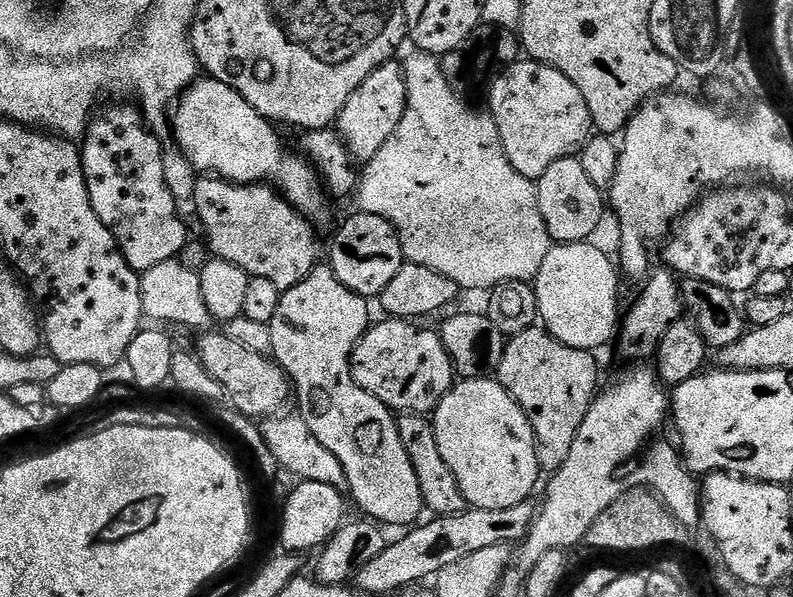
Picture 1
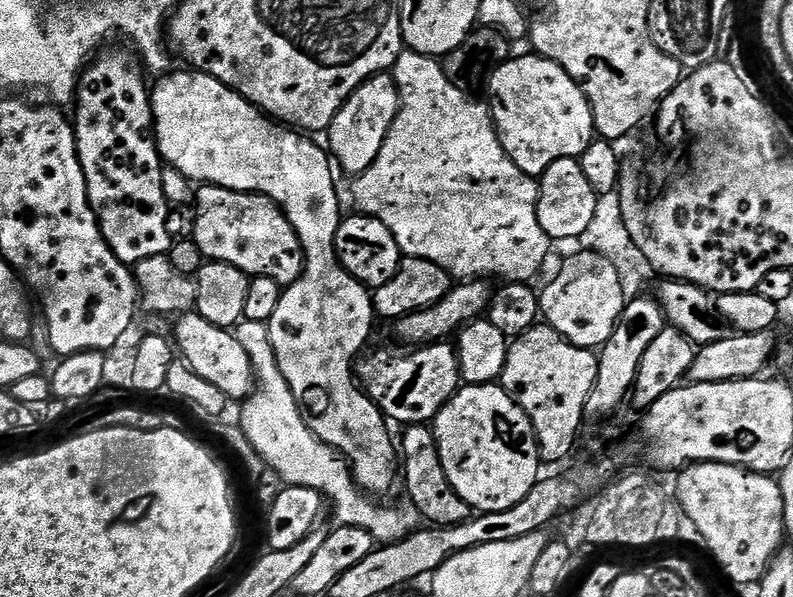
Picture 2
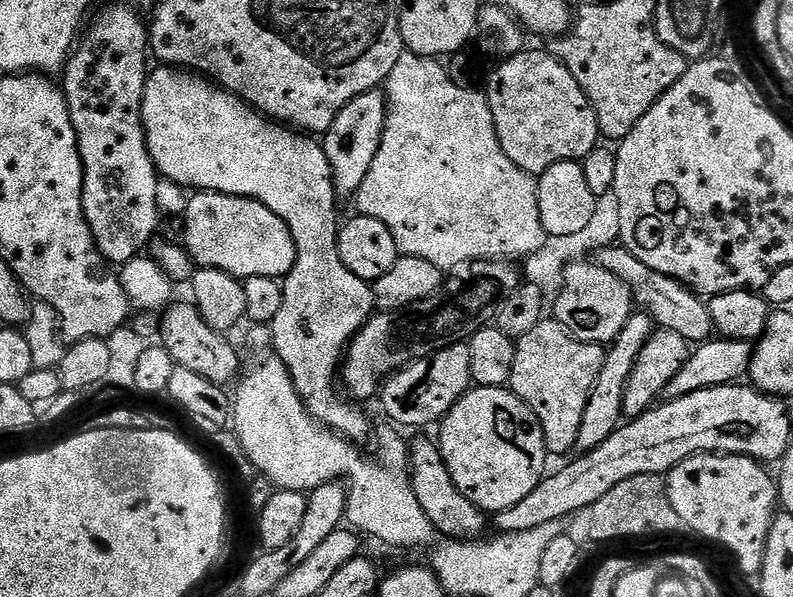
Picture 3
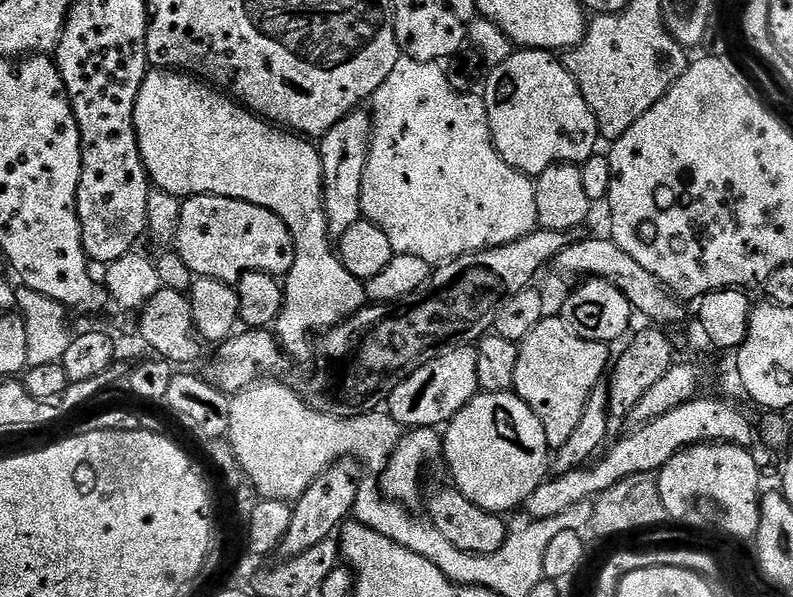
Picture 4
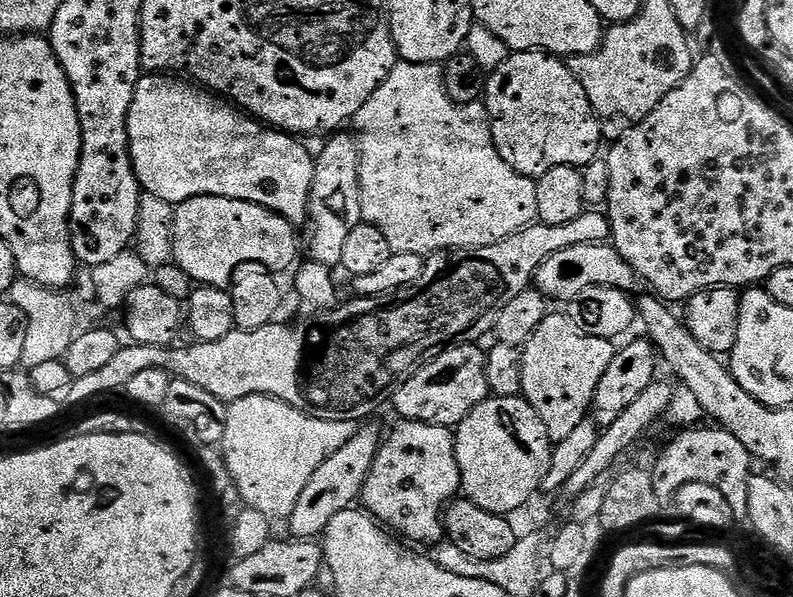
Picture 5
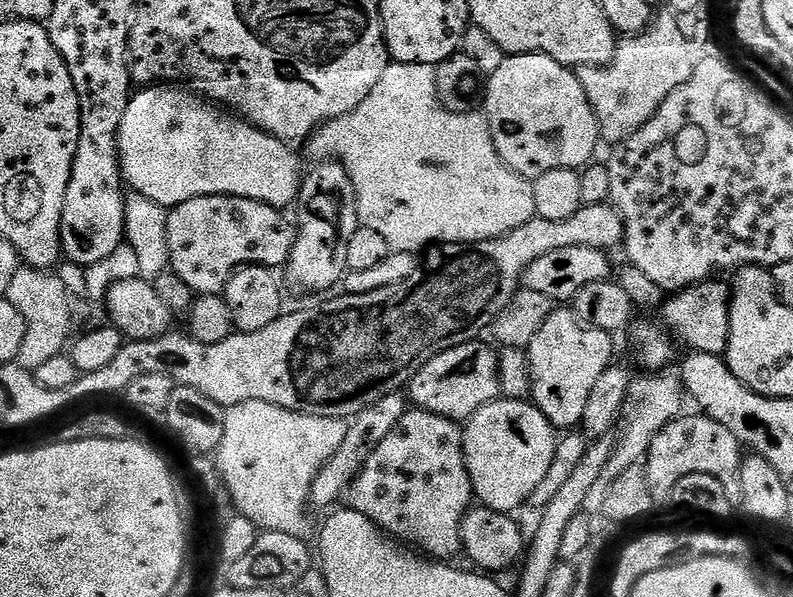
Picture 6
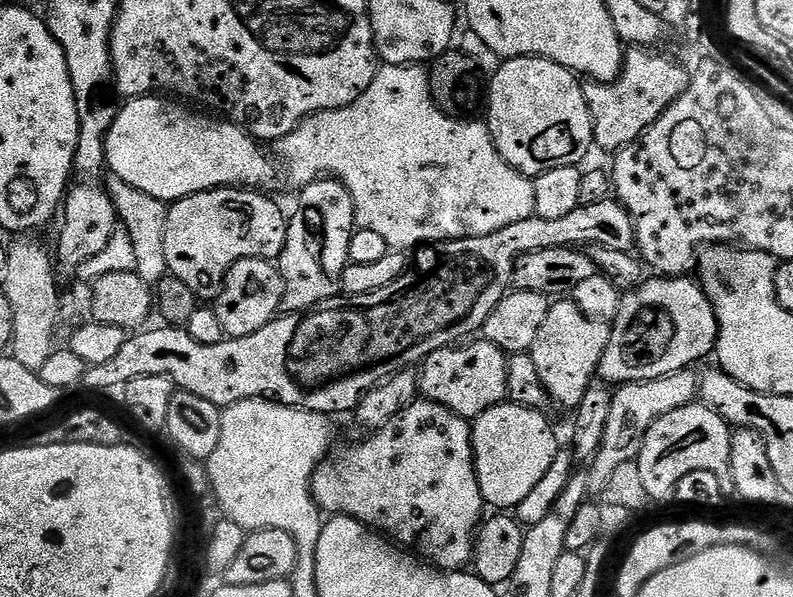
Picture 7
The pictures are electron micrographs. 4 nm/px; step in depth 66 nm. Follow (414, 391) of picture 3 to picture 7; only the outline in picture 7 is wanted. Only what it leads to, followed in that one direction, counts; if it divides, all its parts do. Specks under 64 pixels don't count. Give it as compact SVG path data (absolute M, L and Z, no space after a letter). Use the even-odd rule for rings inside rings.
M476 339L451 348L440 348L424 359L418 372L419 395L423 399L446 406L451 412L469 422L475 421L476 417L481 416L486 410L508 400L506 390L508 356L488 340ZM472 342L473 344L468 344Z

